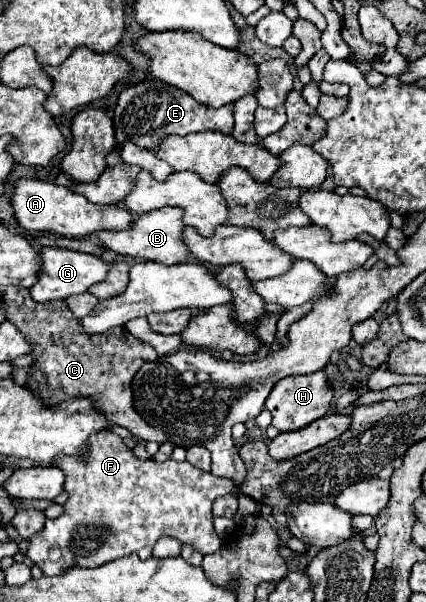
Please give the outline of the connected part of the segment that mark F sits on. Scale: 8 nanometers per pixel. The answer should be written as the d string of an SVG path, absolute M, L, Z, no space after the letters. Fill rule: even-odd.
M109 430L87 438L83 448L87 450L87 456L75 458L61 454L53 462L53 466L65 472L63 490L69 492L69 498L63 504L63 514L45 520L41 536L37 534L31 538L31 560L43 570L43 574L57 576L71 566L95 568L129 554L139 554L139 558L145 560L151 556L153 544L161 536L177 538L201 554L213 554L223 546L223 540L213 528L211 504L215 498L229 494L233 482L203 472L187 460L143 462L117 434ZM115 492L121 492L123 500L119 500L119 494ZM99 496L103 496L101 504ZM93 532L99 536L97 542L89 538L95 536Z

